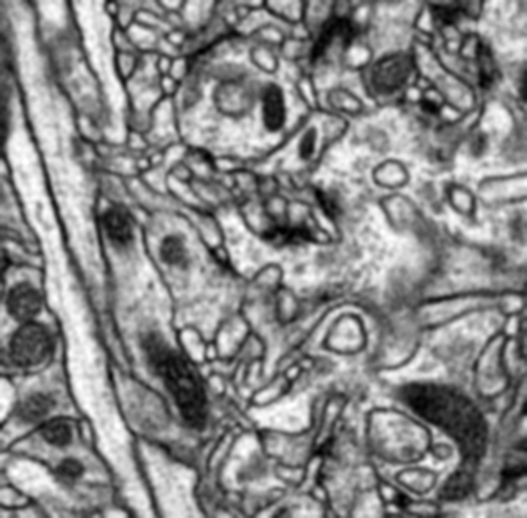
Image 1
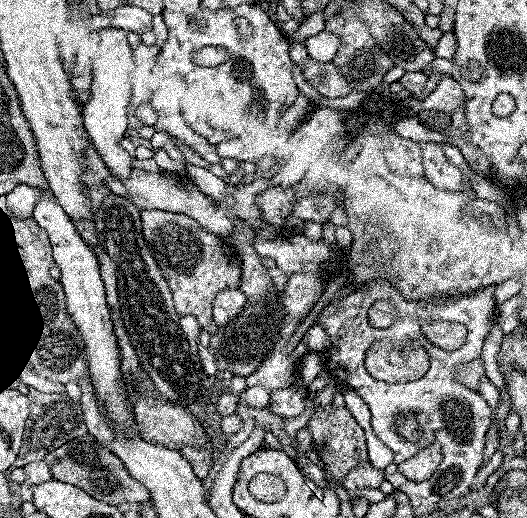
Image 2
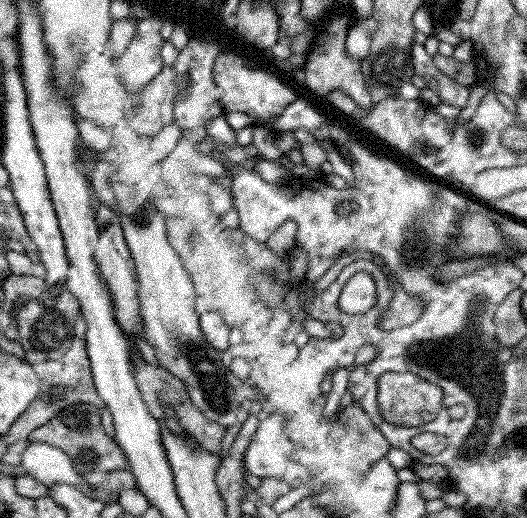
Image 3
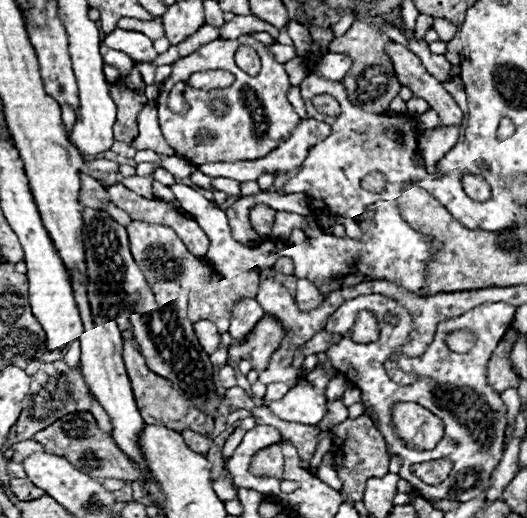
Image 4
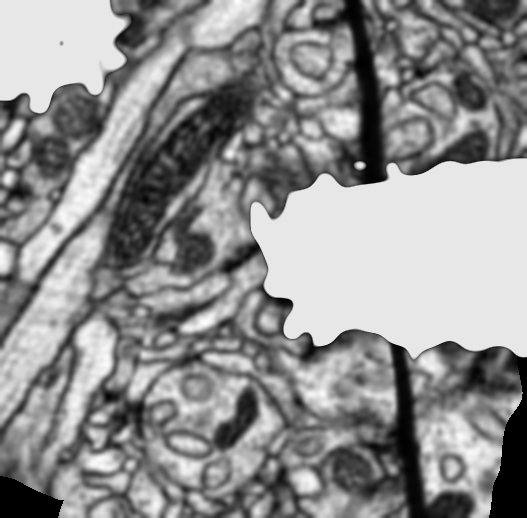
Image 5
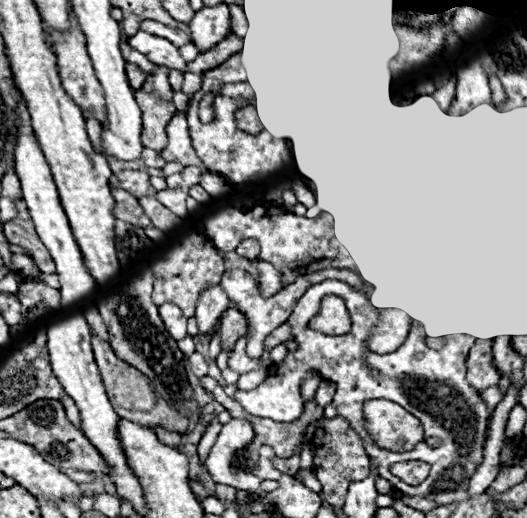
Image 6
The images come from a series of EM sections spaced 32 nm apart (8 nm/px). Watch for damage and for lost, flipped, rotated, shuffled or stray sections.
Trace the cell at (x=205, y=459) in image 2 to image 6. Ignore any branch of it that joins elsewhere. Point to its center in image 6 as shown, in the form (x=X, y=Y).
(x=170, y=438)

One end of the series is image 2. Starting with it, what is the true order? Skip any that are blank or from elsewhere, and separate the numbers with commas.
2, 5, 4, 6, 1, 3

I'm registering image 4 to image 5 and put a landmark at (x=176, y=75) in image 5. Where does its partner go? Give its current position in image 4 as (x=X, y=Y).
(x=136, y=391)

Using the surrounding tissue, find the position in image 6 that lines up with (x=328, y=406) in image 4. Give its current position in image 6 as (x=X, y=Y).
(x=303, y=402)

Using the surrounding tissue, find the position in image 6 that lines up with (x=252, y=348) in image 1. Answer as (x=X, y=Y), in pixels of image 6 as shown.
(x=234, y=325)

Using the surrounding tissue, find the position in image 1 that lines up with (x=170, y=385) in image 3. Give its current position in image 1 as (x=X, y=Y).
(x=148, y=400)

